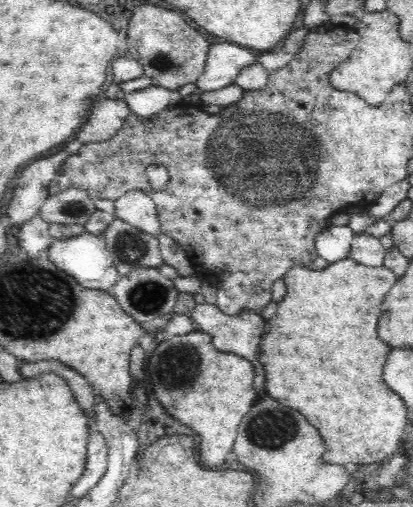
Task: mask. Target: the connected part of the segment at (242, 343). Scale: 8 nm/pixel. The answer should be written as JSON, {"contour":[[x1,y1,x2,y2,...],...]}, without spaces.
{"contour":[[206,302,196,304,194,311,192,311,191,318,199,325,202,332,209,333,213,344,220,352,232,353,250,359,252,365,256,367,256,381,254,381,256,393,258,393,258,395,266,393,266,389,264,389,264,367,262,367,260,359,258,359,258,349,260,349,260,342,267,320,262,317,261,314,248,310,244,310,236,316,228,315,218,306]]}

